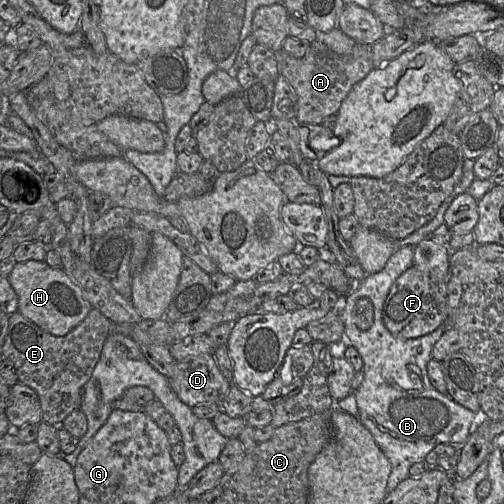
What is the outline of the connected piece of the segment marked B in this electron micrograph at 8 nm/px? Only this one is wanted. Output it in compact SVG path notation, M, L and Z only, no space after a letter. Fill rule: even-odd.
M465 158L461 180L429 223L403 240L393 240L398 250L381 271L367 275L361 282L351 281L351 291L346 295L345 307L341 313L345 327L345 340L362 357L364 380L356 391L336 401L335 406L359 418L390 461L392 469L387 482L387 494L393 491L401 481L410 477L410 467L425 459L438 444L464 444L476 424L474 412L456 403L447 394L437 391L428 377L427 364L432 359L434 345L445 332L445 326L440 326L422 337L404 339L394 337L383 323L383 305L391 286L399 276L414 266L415 246L430 238L439 226L445 224L444 215L452 201L458 195L468 191L475 180L474 162L475 160ZM363 297L369 298L374 306L373 325L367 331L360 330L353 321L355 304Z

